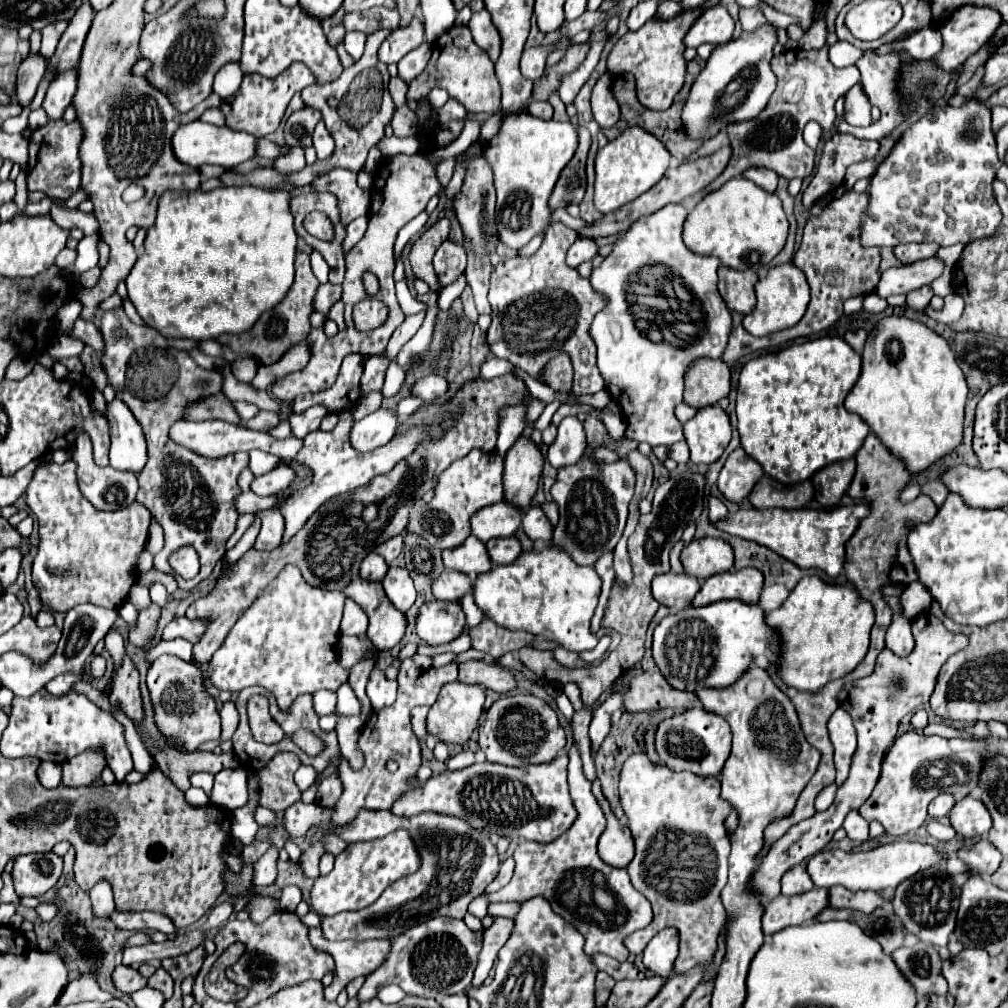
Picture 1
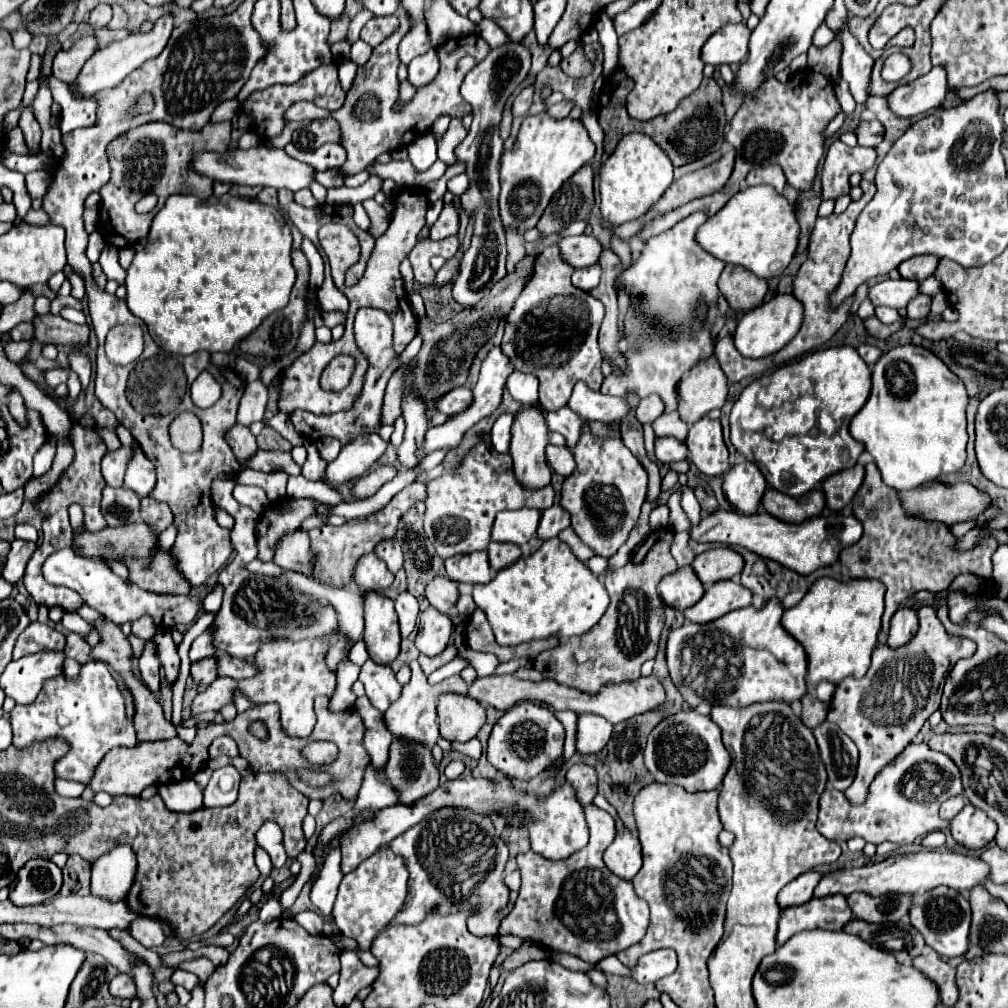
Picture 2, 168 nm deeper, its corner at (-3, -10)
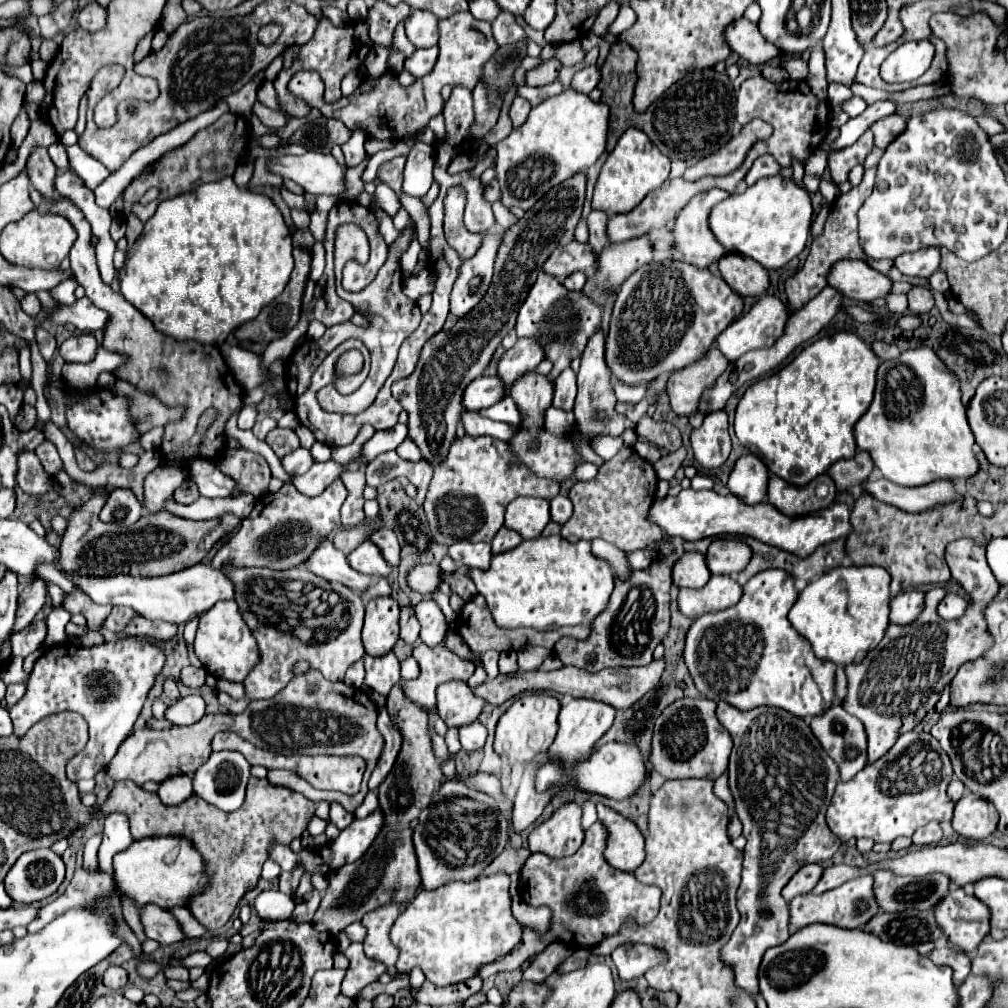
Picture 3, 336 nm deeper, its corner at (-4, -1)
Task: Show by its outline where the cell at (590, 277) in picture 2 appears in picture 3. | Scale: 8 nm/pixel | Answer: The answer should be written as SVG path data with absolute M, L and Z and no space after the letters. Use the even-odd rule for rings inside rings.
M578 272L578 274L572 274L570 278L566 278L564 280L564 286L568 288L568 290L582 290L582 286L584 286L584 282L586 282L586 272Z

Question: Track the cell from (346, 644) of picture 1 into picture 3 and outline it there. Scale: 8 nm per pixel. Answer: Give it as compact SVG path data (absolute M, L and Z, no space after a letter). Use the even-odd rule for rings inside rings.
M394 652L378 658L366 656L364 668L366 668L364 684L382 696L386 696L390 688L400 680L400 662L394 656Z

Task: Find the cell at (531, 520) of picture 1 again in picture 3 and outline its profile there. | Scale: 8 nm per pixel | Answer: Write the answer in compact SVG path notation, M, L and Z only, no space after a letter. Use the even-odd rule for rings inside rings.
M556 496L550 500L550 512L552 512L552 520L558 524L564 524L570 516L572 516L572 502L566 496Z

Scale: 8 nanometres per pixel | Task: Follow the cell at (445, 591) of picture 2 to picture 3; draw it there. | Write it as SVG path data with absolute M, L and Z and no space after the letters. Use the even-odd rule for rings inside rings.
M418 564L412 570L408 570L406 582L412 590L420 594L432 594L434 590L438 590L438 584L440 584L438 570L440 566L434 566L434 564Z

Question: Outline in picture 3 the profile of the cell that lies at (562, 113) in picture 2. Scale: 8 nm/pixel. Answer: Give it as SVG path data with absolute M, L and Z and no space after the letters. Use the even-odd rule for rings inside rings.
M590 64L574 74L572 86L582 92L592 92L598 86L598 82L600 82L600 68L598 64Z

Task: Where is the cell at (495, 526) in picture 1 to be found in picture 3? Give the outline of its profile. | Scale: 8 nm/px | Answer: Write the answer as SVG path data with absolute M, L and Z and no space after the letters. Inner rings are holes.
M516 498L506 508L504 526L516 530L524 540L540 536L548 522L550 522L548 500L542 500L542 498Z

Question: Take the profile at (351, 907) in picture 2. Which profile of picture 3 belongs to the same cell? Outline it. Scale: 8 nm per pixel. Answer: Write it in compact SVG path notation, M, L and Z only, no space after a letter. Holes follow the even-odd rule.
M390 902L390 906L380 906L378 910L366 914L362 924L368 928L368 936L364 940L366 956L382 962L386 968L394 966L398 960L398 946L390 940L390 928L402 912L402 904Z

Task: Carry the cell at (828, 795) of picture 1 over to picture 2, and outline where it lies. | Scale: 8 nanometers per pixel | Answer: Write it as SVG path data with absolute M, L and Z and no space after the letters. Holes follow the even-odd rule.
M909 743L875 779L875 783L869 789L869 799L863 805L849 805L849 801L845 799L845 795L833 787L827 787L819 799L819 819L817 819L817 831L821 835L825 835L827 839L833 841L849 841L851 837L863 837L869 843L883 843L883 841L893 841L899 845L909 845L913 843L917 837L923 837L931 831L943 829L945 821L939 819L939 805L953 797L953 795L961 795L963 793L963 783L961 777L947 777L945 773L945 753L937 753L933 749L929 749L927 743ZM917 787L927 787L931 789L931 797L927 801L917 801L915 799L915 791Z

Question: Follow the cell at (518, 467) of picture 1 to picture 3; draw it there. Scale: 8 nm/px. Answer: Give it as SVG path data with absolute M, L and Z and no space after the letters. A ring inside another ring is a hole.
M534 370L520 376L510 386L510 396L524 414L522 428L538 430L538 426L544 426L544 410L552 404L552 388L548 376Z

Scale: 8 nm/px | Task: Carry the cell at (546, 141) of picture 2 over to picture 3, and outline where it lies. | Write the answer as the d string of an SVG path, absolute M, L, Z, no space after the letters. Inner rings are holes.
M572 86L562 90L558 96L552 96L546 102L532 108L528 120L518 130L512 130L510 136L506 136L502 142L496 144L496 152L498 152L496 174L498 174L504 206L506 208L518 206L522 210L530 210L536 204L536 200L540 200L550 188L558 186L570 176L584 172L588 166L592 166L600 158L606 146L608 116L610 116L610 110L604 102L594 102L590 100L588 94L576 92Z

